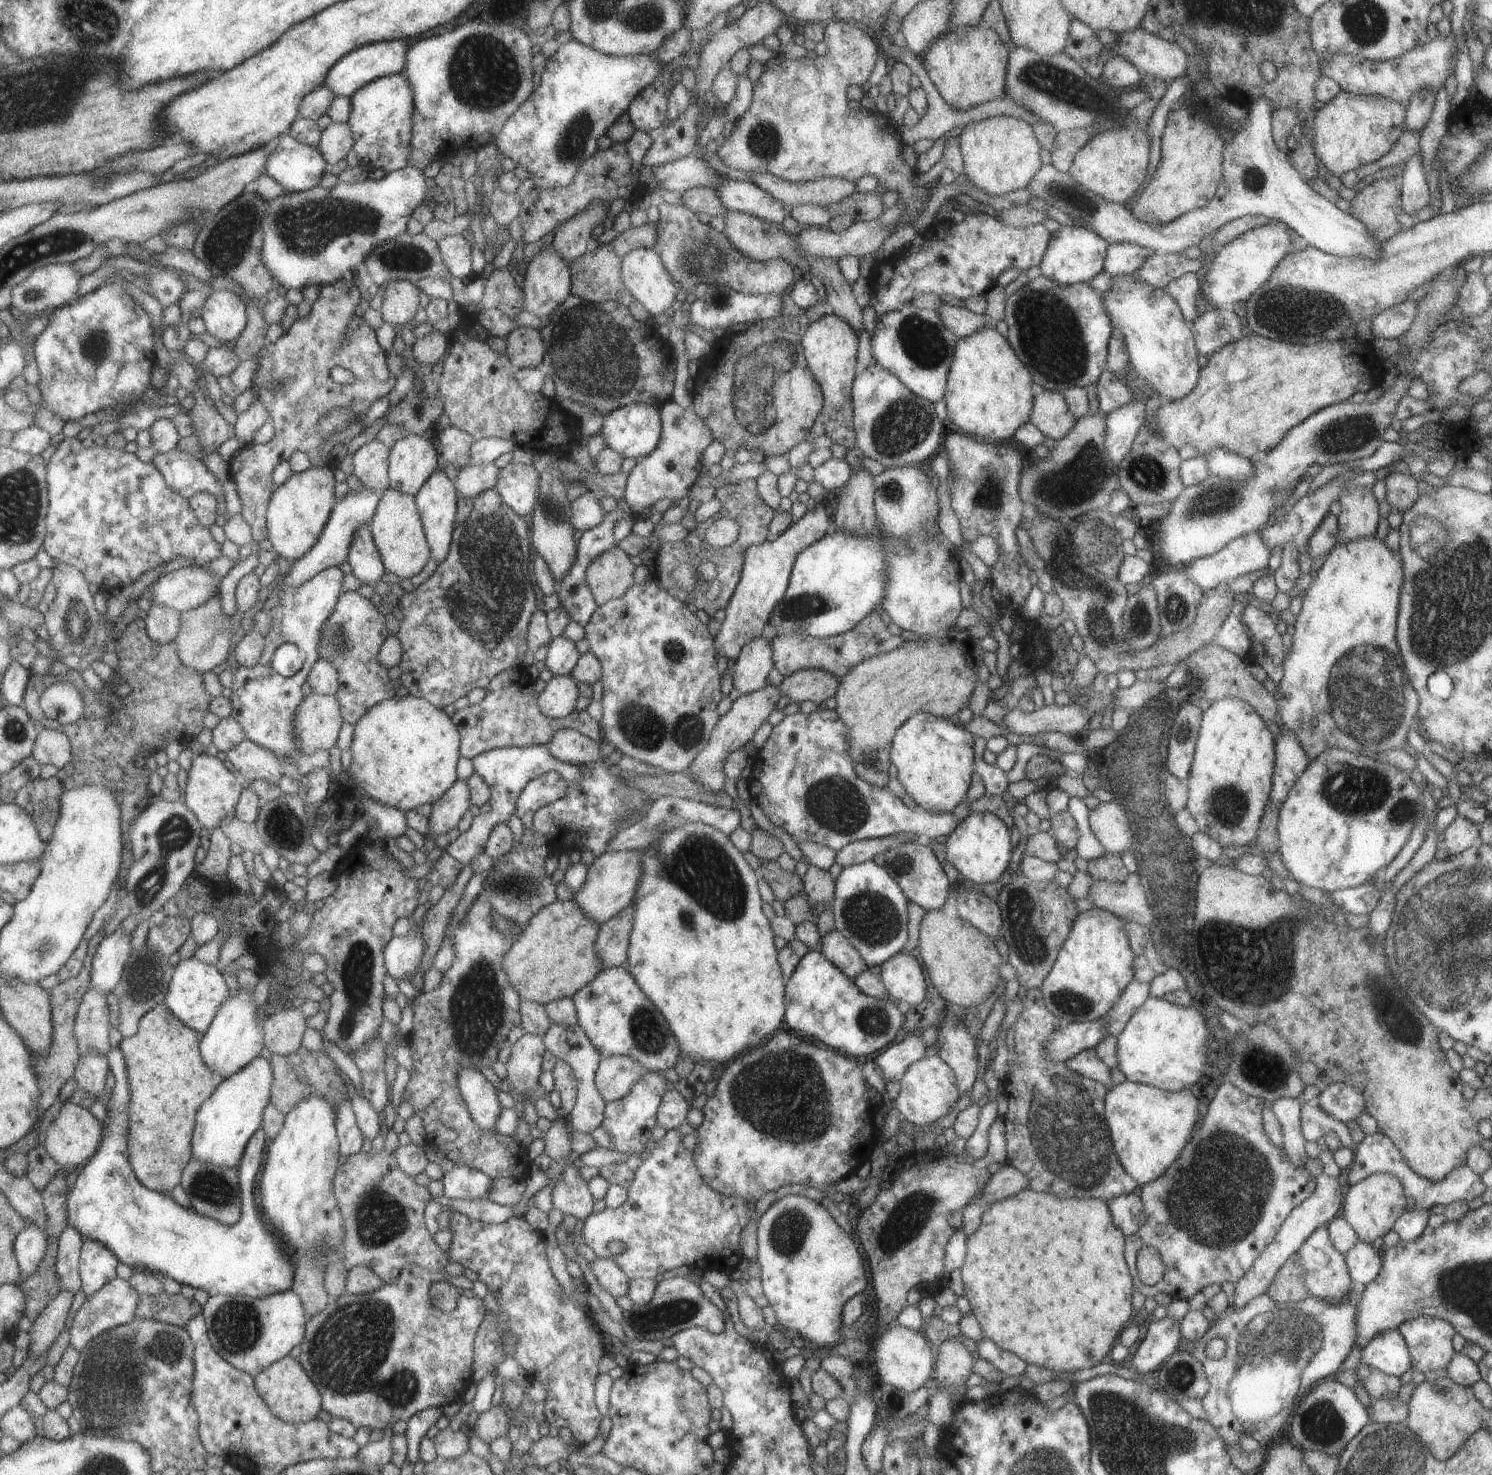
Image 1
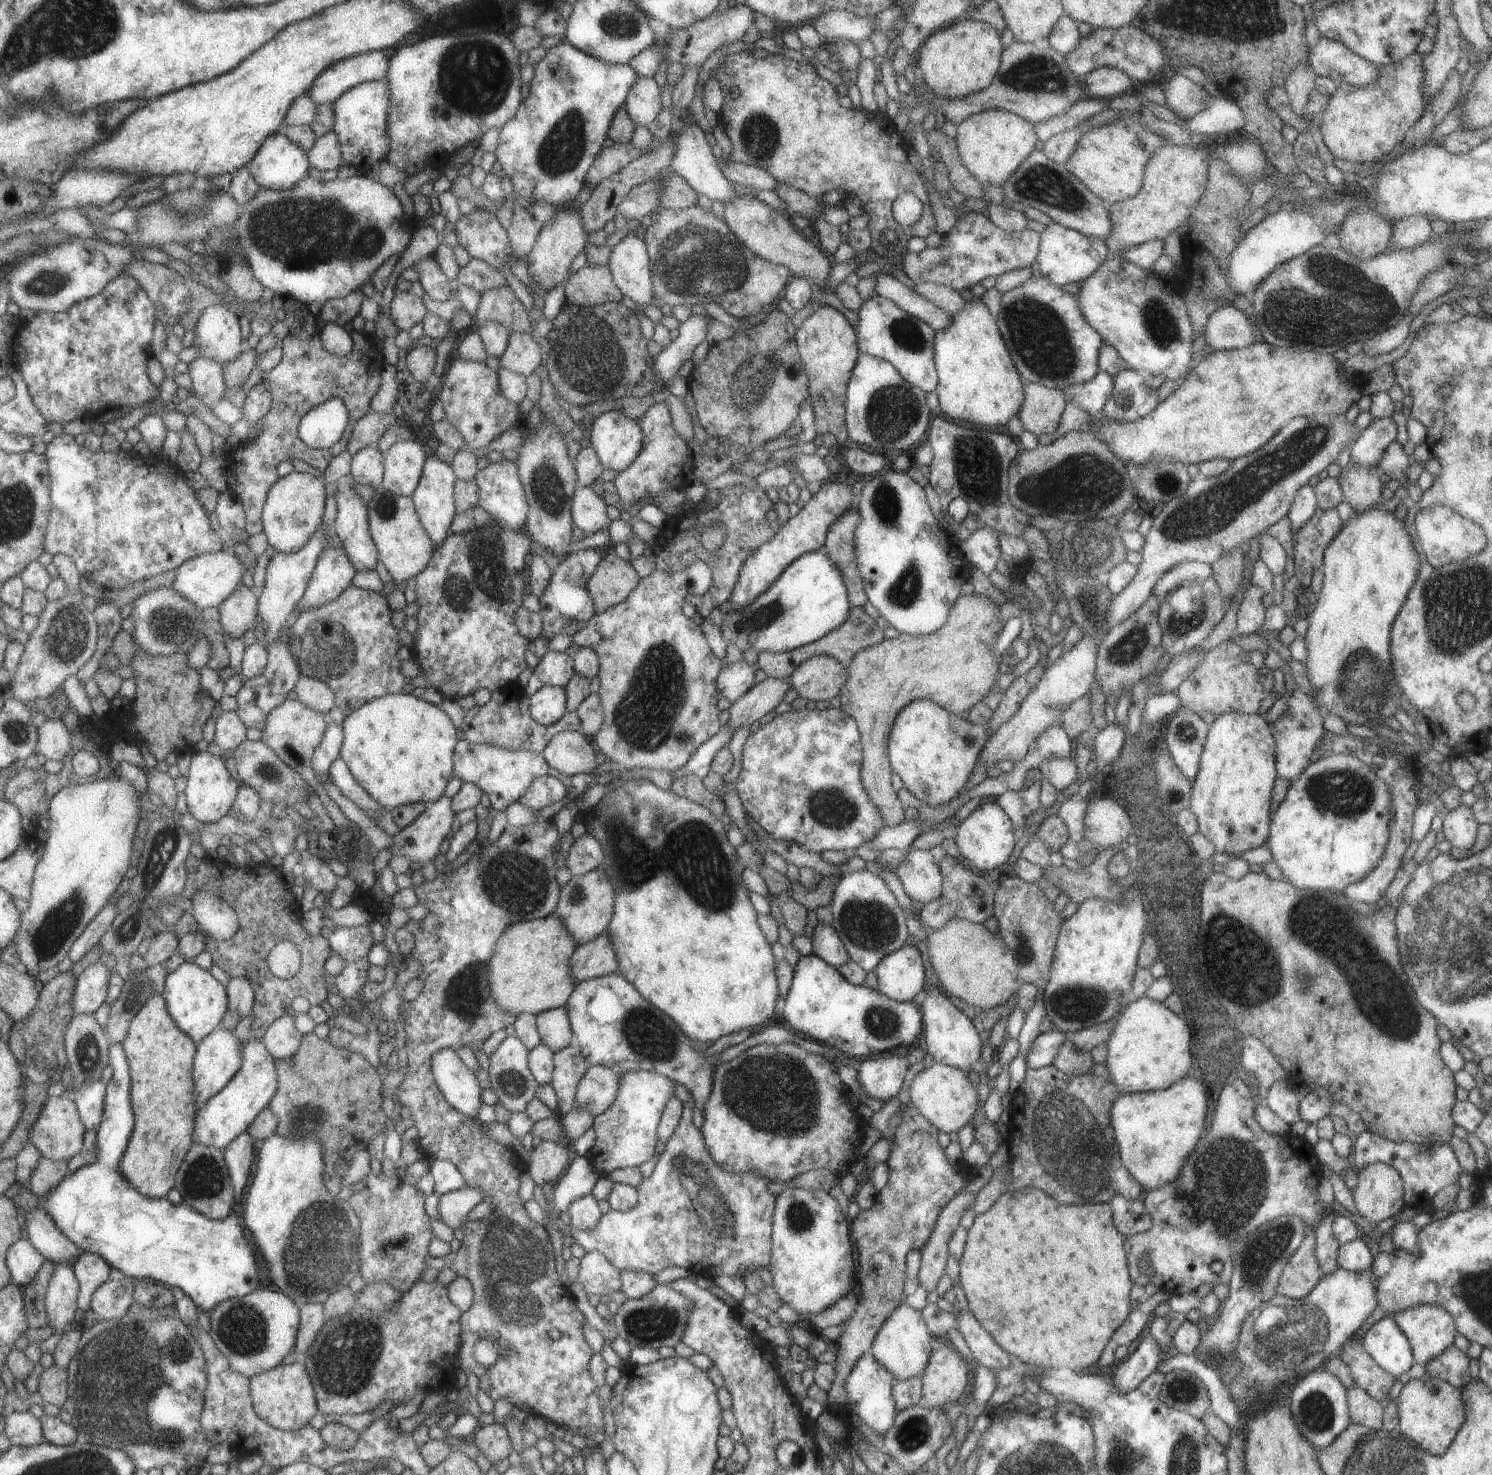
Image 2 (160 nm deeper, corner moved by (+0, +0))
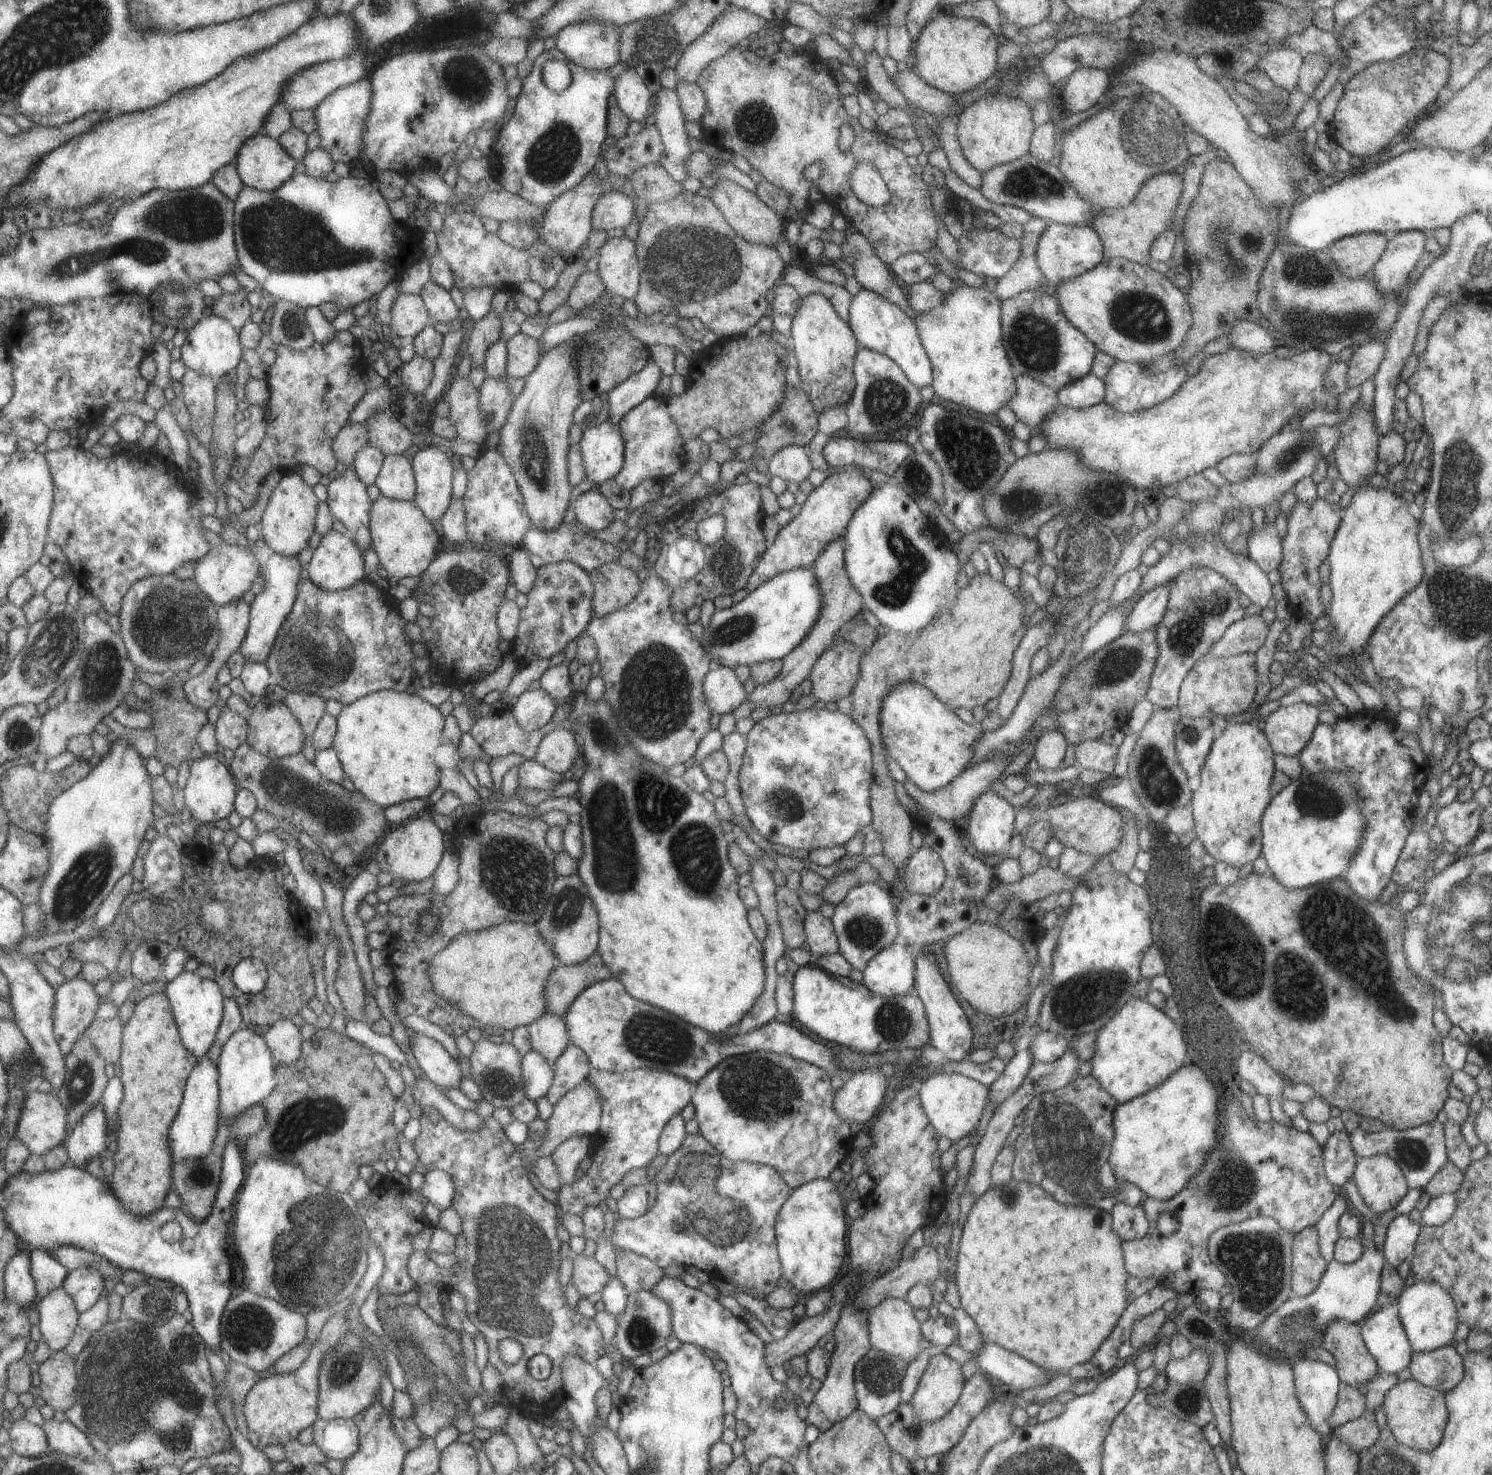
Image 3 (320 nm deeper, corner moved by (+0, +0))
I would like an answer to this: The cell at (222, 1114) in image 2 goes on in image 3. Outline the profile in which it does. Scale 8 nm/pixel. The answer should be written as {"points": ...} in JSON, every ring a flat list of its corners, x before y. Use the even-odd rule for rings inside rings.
{"points":[[245,1026,238,1030,222,1046,218,1060,220,1070,220,1121,227,1119,230,1124,244,1110,257,1103,263,1103,278,1085,276,1078,277,1060,264,1035]]}

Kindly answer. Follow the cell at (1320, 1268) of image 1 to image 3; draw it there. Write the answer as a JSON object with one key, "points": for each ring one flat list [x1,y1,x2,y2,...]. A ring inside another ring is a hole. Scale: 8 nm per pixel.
{"points":[[1343,1192,1327,1207,1321,1218,1314,1224,1318,1236,1318,1251,1328,1263,1333,1258,1335,1241,1340,1237,1338,1233,1338,1218,1349,1206]]}

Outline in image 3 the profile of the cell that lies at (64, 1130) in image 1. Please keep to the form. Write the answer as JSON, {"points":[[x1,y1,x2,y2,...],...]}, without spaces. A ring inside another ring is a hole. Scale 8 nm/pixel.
{"points":[[29,1091,26,1094,22,1115,17,1125,16,1136,31,1149,32,1154,42,1155,65,1144,70,1134,66,1106,55,1092]]}

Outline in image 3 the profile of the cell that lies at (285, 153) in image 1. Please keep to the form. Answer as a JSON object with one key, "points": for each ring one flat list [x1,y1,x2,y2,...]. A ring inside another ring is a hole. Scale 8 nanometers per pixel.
{"points":[[263,132,245,141,235,161,246,186,262,191,278,189,295,174,297,164,278,140]]}

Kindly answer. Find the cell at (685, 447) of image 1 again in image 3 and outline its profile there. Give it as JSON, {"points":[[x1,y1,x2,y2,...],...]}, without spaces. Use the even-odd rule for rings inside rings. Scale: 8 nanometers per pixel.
{"points":[[654,395,644,398,631,407,616,425,623,439,623,460,614,479,623,490,630,492,646,478,665,480,672,472,685,467,685,454,680,450,682,438,662,398]]}

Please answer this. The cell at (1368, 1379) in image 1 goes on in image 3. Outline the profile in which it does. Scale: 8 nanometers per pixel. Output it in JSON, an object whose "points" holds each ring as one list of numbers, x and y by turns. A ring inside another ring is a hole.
{"points":[[1341,1319,1330,1320,1322,1330,1321,1348,1315,1348,1312,1354,1318,1358,1318,1350,1325,1349,1334,1358,1340,1382,1354,1387,1368,1381,1379,1371,1362,1341,1358,1325]]}

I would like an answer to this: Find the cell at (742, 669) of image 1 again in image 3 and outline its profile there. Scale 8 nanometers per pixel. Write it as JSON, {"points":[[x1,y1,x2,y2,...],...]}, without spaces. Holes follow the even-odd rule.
{"points":[[713,665,702,682,705,704,712,714,731,713,746,700,746,692,733,669]]}

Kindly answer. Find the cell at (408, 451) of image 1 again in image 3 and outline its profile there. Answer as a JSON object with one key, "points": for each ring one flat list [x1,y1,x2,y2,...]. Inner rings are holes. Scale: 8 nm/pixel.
{"points":[[412,453,387,455,376,482,381,494,400,501,416,500,416,474,411,456]]}

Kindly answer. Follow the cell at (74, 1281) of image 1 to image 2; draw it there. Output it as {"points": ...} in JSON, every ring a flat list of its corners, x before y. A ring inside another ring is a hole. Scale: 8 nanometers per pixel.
{"points":[[73,1264,56,1265,46,1296,48,1324,53,1333,65,1334,79,1310,80,1282]]}

